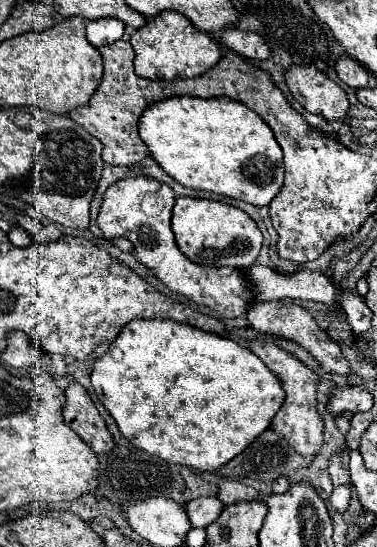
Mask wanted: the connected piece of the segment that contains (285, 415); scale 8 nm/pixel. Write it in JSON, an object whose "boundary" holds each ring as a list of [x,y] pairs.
{"boundary":[[[256,339],[248,341],[248,347],[270,367],[270,371],[274,371],[278,375],[278,379],[286,391],[286,399],[284,399],[280,411],[276,413],[276,417],[272,419],[272,429],[278,431],[278,435],[286,437],[286,441],[290,441],[290,447],[296,453],[300,453],[302,457],[316,455],[320,451],[320,447],[324,445],[324,421],[316,411],[318,375],[312,369],[308,369],[302,361],[298,361],[294,355],[288,355],[280,347],[266,347],[266,343],[256,341]]]}

